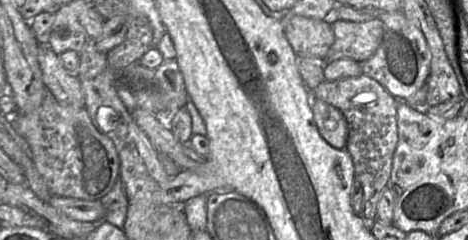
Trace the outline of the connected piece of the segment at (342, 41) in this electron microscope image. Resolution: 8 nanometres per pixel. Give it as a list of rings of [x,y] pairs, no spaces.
[[[379,18],[364,22],[337,20],[332,24],[334,42],[323,63],[342,58],[366,61],[377,50],[383,35]]]

